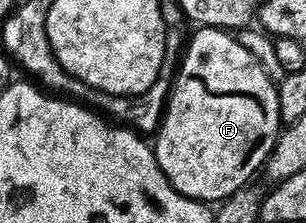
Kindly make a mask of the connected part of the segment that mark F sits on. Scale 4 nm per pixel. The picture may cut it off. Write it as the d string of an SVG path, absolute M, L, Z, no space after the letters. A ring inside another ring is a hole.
M205 27L196 30L196 32L196 35L192 39L190 36L189 42L185 47L185 54L178 64L177 74L174 76L170 94L166 98L162 122L159 124L157 134L154 136L154 139L156 139L155 143L153 142L153 150L157 165L163 170L165 177L173 185L173 189L177 189L180 195L184 195L190 199L198 199L201 203L215 205L222 200L228 199L233 193L237 193L243 187L248 186L252 182L251 178L258 171L260 174L261 168L266 164L268 157L271 156L271 150L274 149L275 142L278 141L281 130L279 89L277 84L265 73L265 69L261 69L257 57L253 57L253 53L249 53L249 49L245 49L245 45L238 43L235 40L234 34L228 33L226 30L218 27Z

